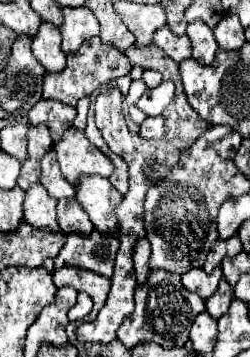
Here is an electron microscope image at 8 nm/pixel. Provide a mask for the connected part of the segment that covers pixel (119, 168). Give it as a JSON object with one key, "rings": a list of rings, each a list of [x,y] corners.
{"rings":[[[106,155],[108,159],[112,159],[112,165],[114,165],[114,171],[112,175],[108,177],[110,183],[120,191],[120,193],[126,193],[128,191],[128,165],[122,161],[122,157],[118,155]]]}

